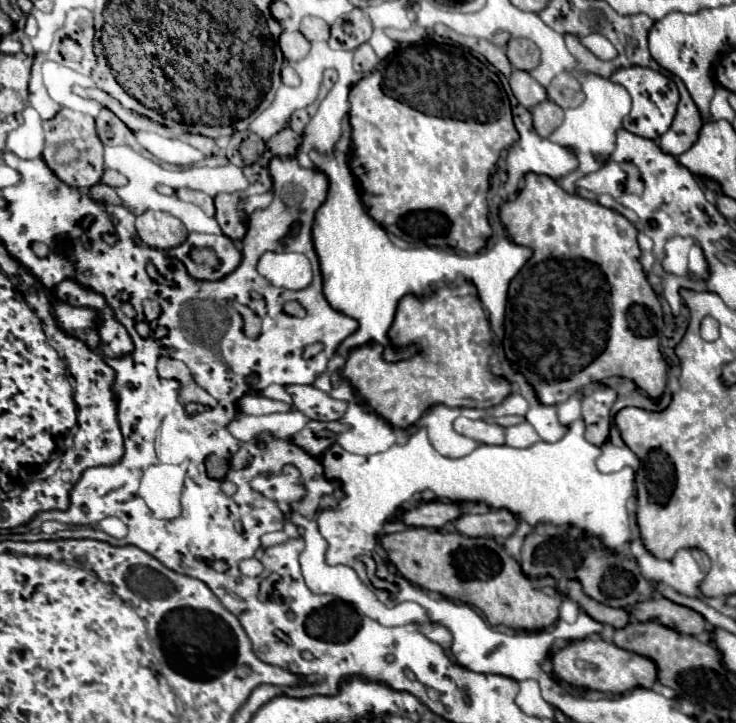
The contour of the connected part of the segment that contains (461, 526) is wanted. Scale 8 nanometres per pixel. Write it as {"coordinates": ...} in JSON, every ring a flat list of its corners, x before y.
{"coordinates":[[489,511,485,515,461,515,453,521,455,529,467,537,509,537,517,529,517,519,505,511]]}

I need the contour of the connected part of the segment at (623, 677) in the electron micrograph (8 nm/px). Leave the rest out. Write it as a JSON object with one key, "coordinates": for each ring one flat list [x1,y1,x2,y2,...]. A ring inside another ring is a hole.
{"coordinates":[[603,639,571,641,571,643,563,645,561,649,553,651,551,661,553,661,553,673,561,681,565,681,573,687,589,689,589,691,621,695,625,691,635,689,635,685,643,685,643,689,651,689,653,683,657,681,657,667,653,661,649,661,647,657,641,657,637,653,625,651,625,649,617,647,615,643,607,643]]}

